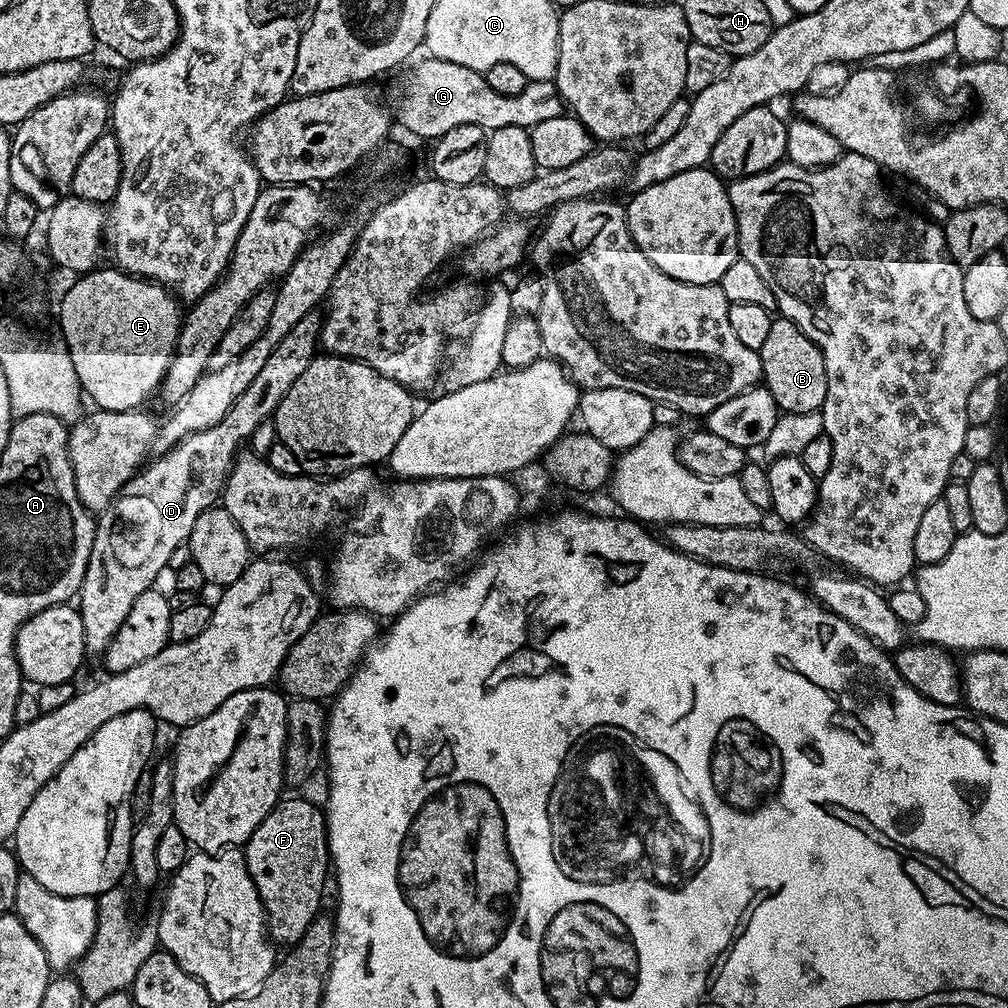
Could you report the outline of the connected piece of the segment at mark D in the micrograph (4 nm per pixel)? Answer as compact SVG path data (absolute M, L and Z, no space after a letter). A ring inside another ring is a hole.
M316 314L302 318L302 322L298 322L298 326L294 326L294 330L290 330L290 334L286 334L286 338L278 342L278 346L274 346L274 354L266 358L266 366L262 366L258 378L254 378L254 382L250 382L250 386L242 390L242 394L233 402L226 418L222 418L218 426L198 430L185 440L179 440L169 452L157 455L156 461L153 459L147 466L141 467L131 480L126 481L110 507L105 512L99 513L88 569L82 578L82 586L78 593L78 601L80 600L78 611L84 631L84 650L89 657L103 657L106 646L110 646L114 634L118 634L118 630L126 622L130 606L134 606L139 596L155 585L152 583L159 578L160 571L168 568L170 554L174 554L178 546L186 543L189 534L194 530L194 522L198 522L198 518L206 509L213 507L221 499L224 484L232 472L232 463L236 461L238 453L256 435L256 428L260 424L273 419L278 402L282 402L290 386L298 382L306 366L310 366L312 359L318 355L321 323L321 317Z

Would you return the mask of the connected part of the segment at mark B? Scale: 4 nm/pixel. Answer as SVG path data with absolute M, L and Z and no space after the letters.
M773 319L766 342L760 347L762 384L774 398L781 413L810 414L819 412L826 402L826 362L818 346L794 322Z

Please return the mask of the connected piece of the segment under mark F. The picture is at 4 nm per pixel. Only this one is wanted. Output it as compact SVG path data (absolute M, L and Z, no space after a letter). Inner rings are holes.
M281 799L276 808L262 818L258 830L250 834L242 851L250 878L254 878L254 886L262 898L269 937L277 945L297 944L306 934L310 922L321 915L324 883L330 880L325 813L321 809L319 812L308 800Z

